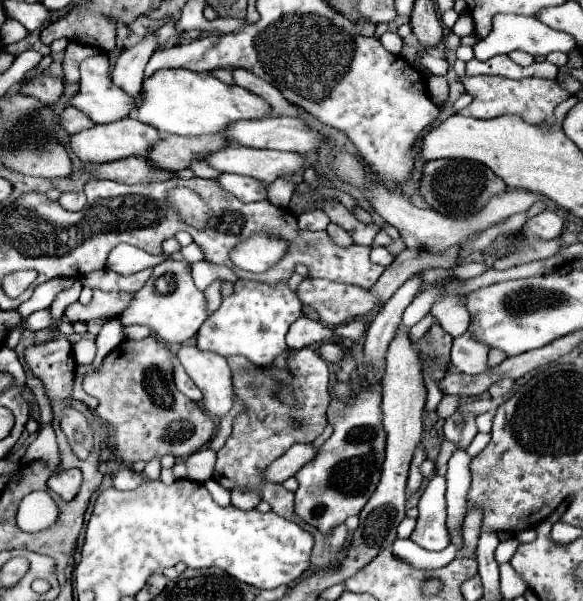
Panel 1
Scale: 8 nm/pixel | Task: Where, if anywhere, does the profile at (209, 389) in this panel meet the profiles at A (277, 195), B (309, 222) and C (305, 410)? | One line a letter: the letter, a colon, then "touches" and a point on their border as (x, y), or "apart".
A: apart
B: apart
C: touches (231, 375)

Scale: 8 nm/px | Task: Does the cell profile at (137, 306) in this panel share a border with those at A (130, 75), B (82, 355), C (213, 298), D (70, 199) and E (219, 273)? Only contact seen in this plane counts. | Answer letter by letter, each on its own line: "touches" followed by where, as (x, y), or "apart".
A: apart
B: apart
C: touches (206, 301)
D: apart
E: touches (194, 282)

